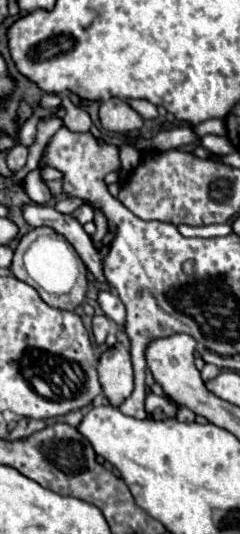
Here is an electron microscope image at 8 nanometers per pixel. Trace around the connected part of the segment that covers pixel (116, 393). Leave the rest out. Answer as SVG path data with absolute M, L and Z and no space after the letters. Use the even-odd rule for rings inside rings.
M118 342L114 348L106 350L100 356L98 378L102 394L108 398L110 406L120 406L132 394L132 360L128 348L122 342Z

